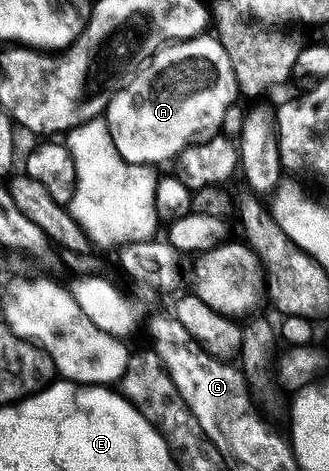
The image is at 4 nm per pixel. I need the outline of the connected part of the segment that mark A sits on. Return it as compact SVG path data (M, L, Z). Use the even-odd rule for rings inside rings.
M209 33L199 34L197 38L189 38L183 42L172 42L168 46L162 47L150 57L149 62L138 71L137 74L131 77L129 84L120 92L116 92L116 96L108 104L106 113L104 115L110 135L112 136L112 144L116 144L116 152L120 152L120 156L124 156L124 160L128 160L132 164L144 164L145 166L151 164L159 164L158 162L166 162L177 159L178 155L182 153L182 149L201 139L203 136L209 135L222 121L226 118L226 113L230 110L230 105L234 101L239 101L240 95L238 92L238 81L236 80L236 72L232 68L232 60L228 56L226 47L222 44L221 37L213 36L210 38Z

